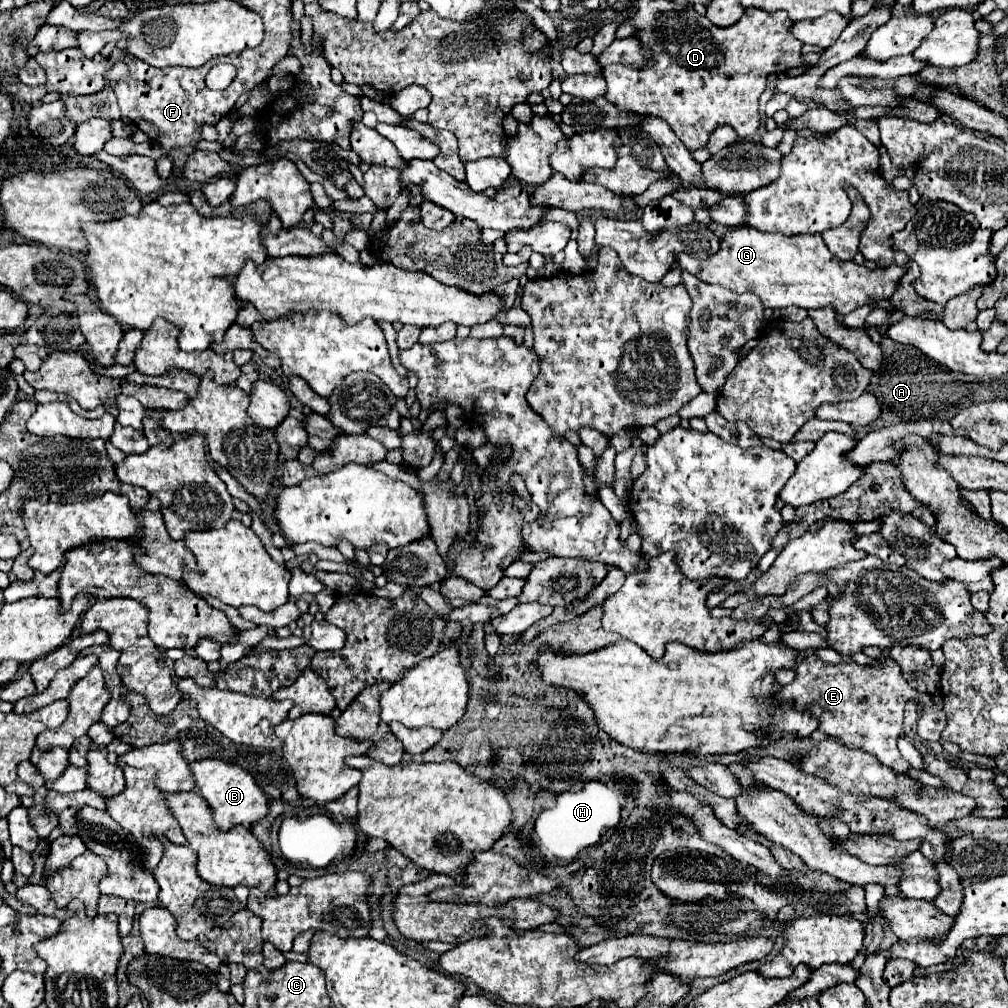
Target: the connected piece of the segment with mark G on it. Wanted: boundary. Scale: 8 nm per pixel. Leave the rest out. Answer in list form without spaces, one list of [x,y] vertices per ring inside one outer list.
[[[738,226],[726,232],[720,250],[706,260],[694,260],[688,254],[678,254],[678,264],[706,284],[720,284],[738,294],[750,292],[762,300],[764,308],[822,308],[834,306],[846,316],[858,306],[890,298],[896,282],[904,276],[904,268],[888,266],[868,270],[856,262],[834,260],[820,234],[768,234],[752,226]]]

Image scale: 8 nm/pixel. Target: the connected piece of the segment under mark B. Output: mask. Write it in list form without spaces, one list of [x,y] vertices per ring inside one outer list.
[[[198,760],[198,762],[190,764],[190,772],[196,780],[198,794],[208,802],[208,806],[212,810],[212,818],[214,818],[218,830],[226,832],[228,828],[232,828],[236,824],[250,826],[268,814],[270,798],[256,786],[252,774],[246,772],[244,768],[224,764],[218,760]]]

